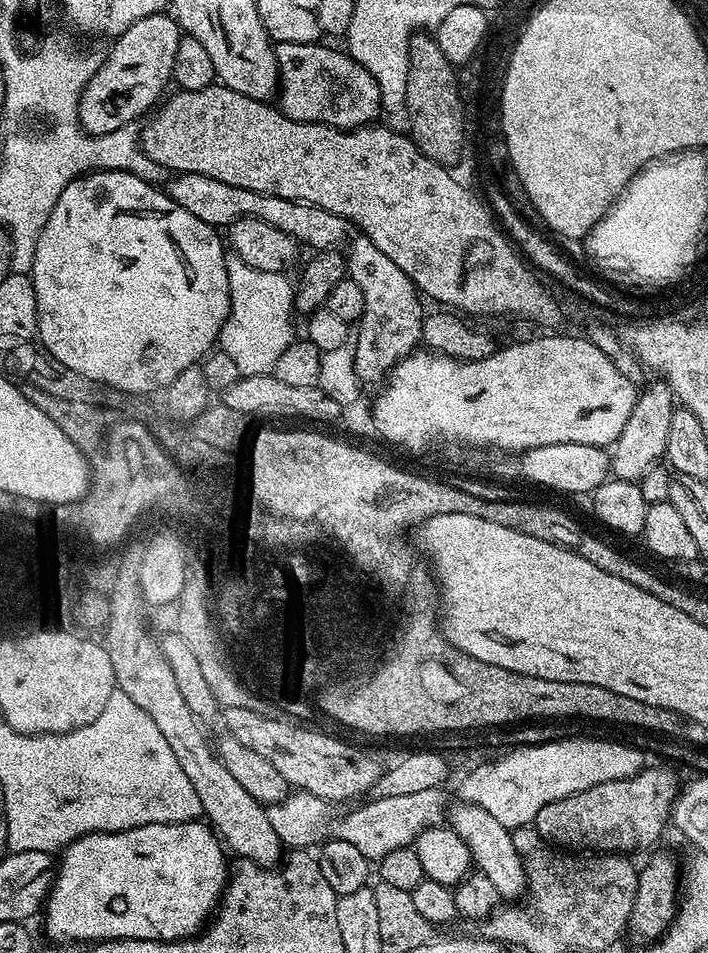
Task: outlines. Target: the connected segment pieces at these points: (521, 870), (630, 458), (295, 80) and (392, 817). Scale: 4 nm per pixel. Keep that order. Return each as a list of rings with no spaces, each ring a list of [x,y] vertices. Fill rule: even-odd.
[[[463,802],[456,804],[450,812],[450,826],[467,843],[473,855],[473,863],[482,874],[487,876],[503,901],[517,901],[514,899],[524,896],[527,891],[527,867],[523,855],[515,848],[511,831],[502,826],[498,818],[487,813],[484,807]]]
[[[649,383],[637,395],[634,410],[630,410],[630,418],[626,418],[626,426],[622,426],[622,434],[616,439],[610,455],[611,475],[617,480],[639,482],[649,468],[665,459],[674,397],[663,383],[660,384]]]
[[[324,42],[315,44],[276,44],[276,67],[278,69],[278,107],[286,116],[302,124],[326,124],[330,128],[355,130],[371,125],[376,115],[381,115],[378,82],[353,60],[347,51],[327,48]]]
[[[431,791],[405,794],[402,797],[372,798],[369,804],[353,810],[349,816],[340,820],[334,832],[335,839],[350,842],[350,846],[358,846],[362,854],[370,862],[379,862],[384,855],[399,848],[409,847],[416,837],[422,835],[427,828],[433,827],[440,816],[440,804]]]

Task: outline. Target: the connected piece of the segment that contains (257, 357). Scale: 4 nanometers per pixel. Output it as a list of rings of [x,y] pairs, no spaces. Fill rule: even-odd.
[[[242,263],[229,267],[228,293],[230,294],[230,306],[228,307],[228,317],[224,319],[224,325],[220,331],[218,348],[219,351],[228,355],[230,362],[234,362],[234,366],[238,366],[241,377],[271,373],[275,369],[282,350],[286,350],[286,346],[292,343],[294,339],[294,333],[292,333],[294,288],[290,280],[288,284],[286,277],[287,275],[278,272],[254,270]]]

